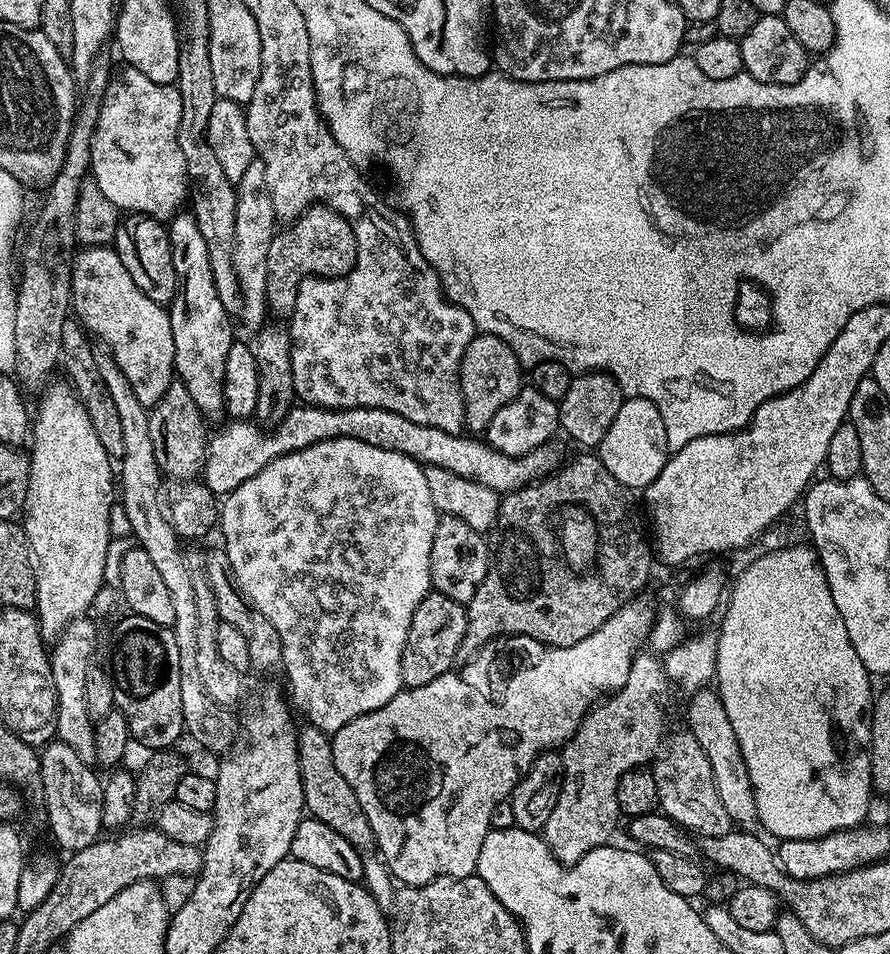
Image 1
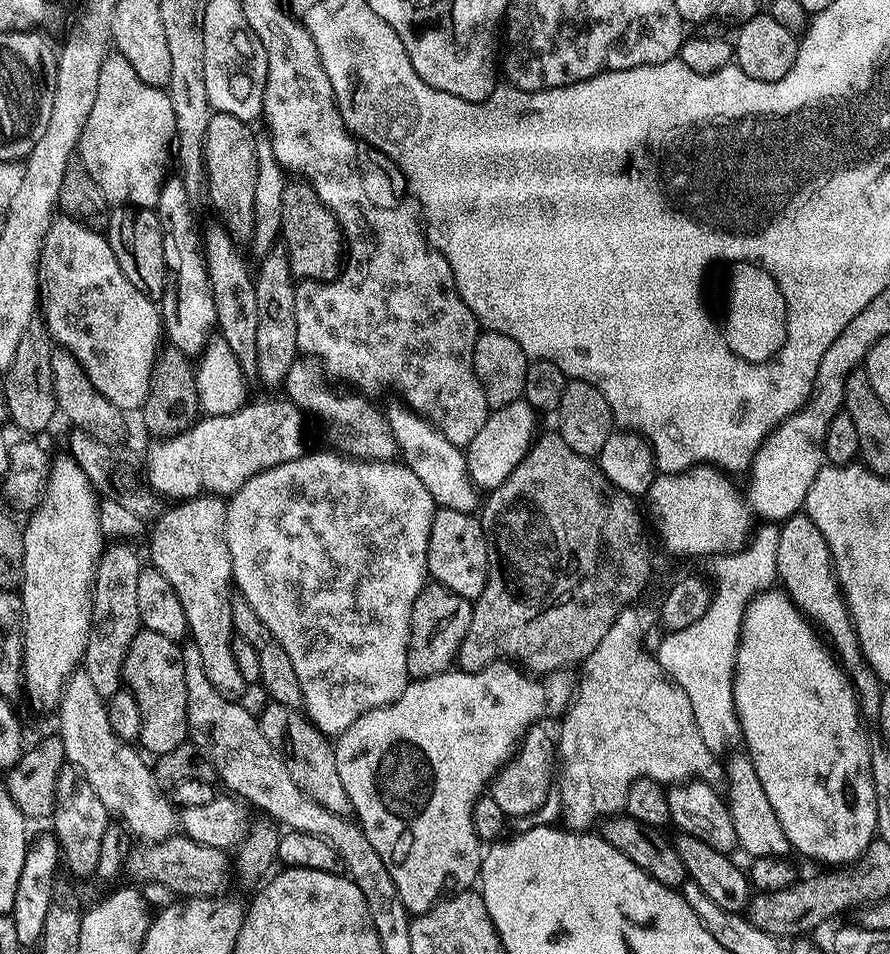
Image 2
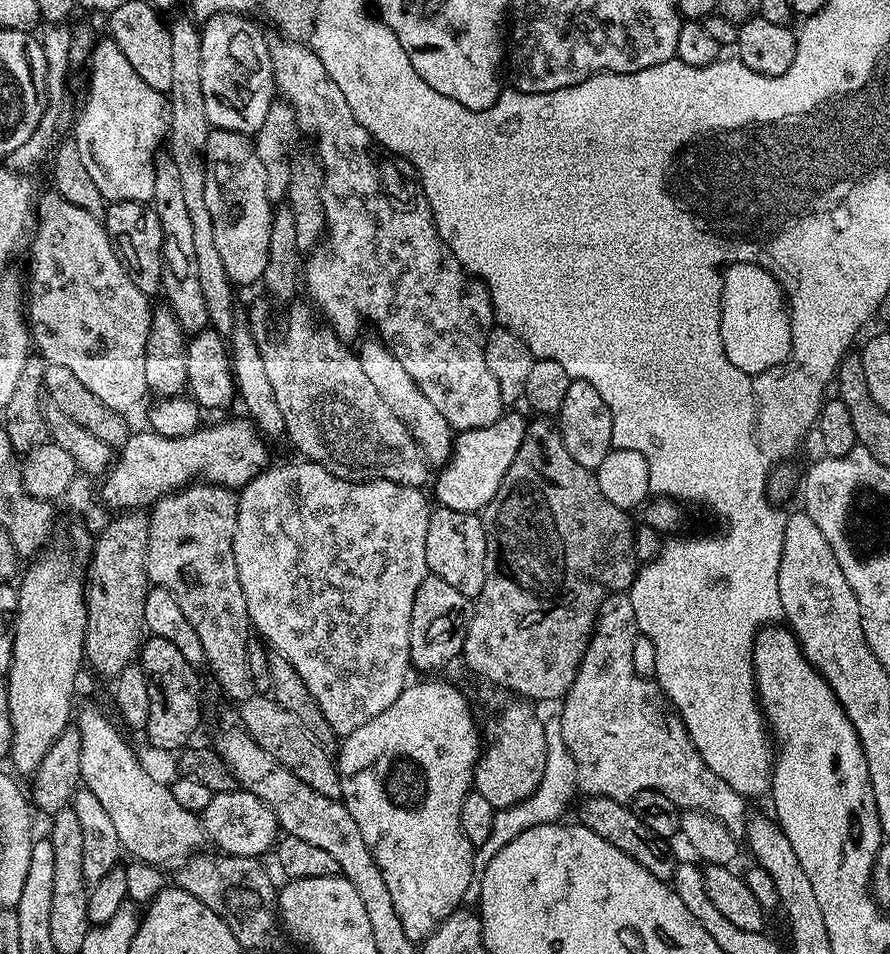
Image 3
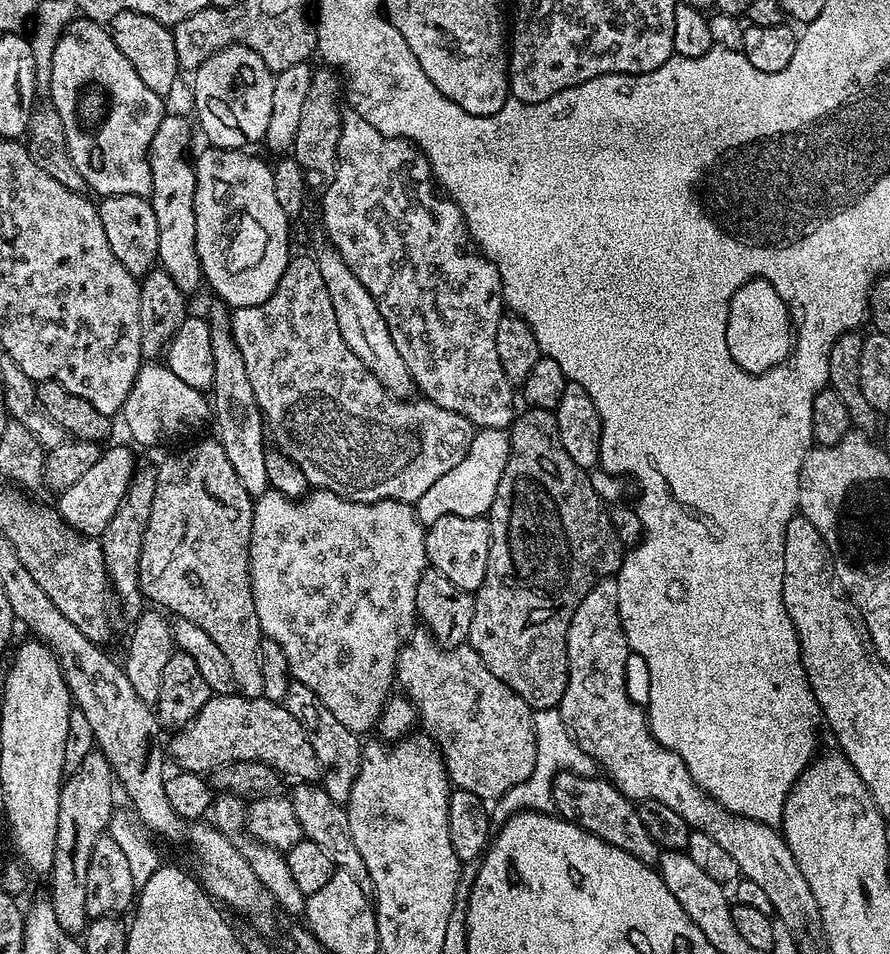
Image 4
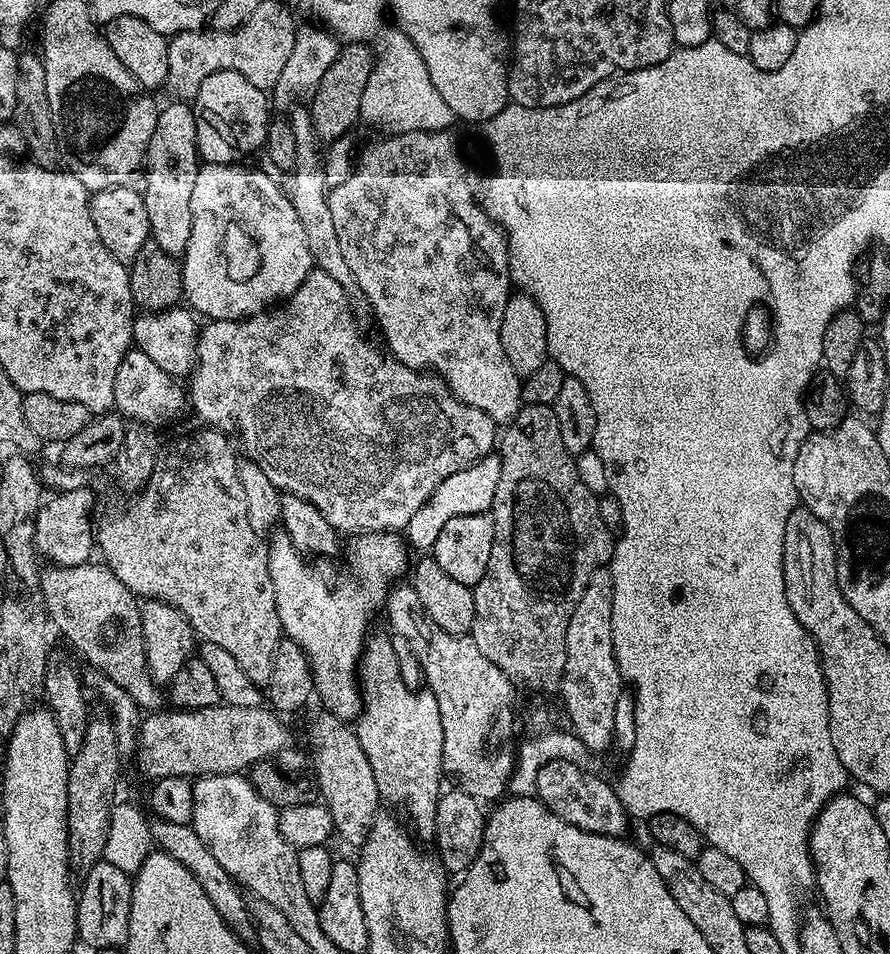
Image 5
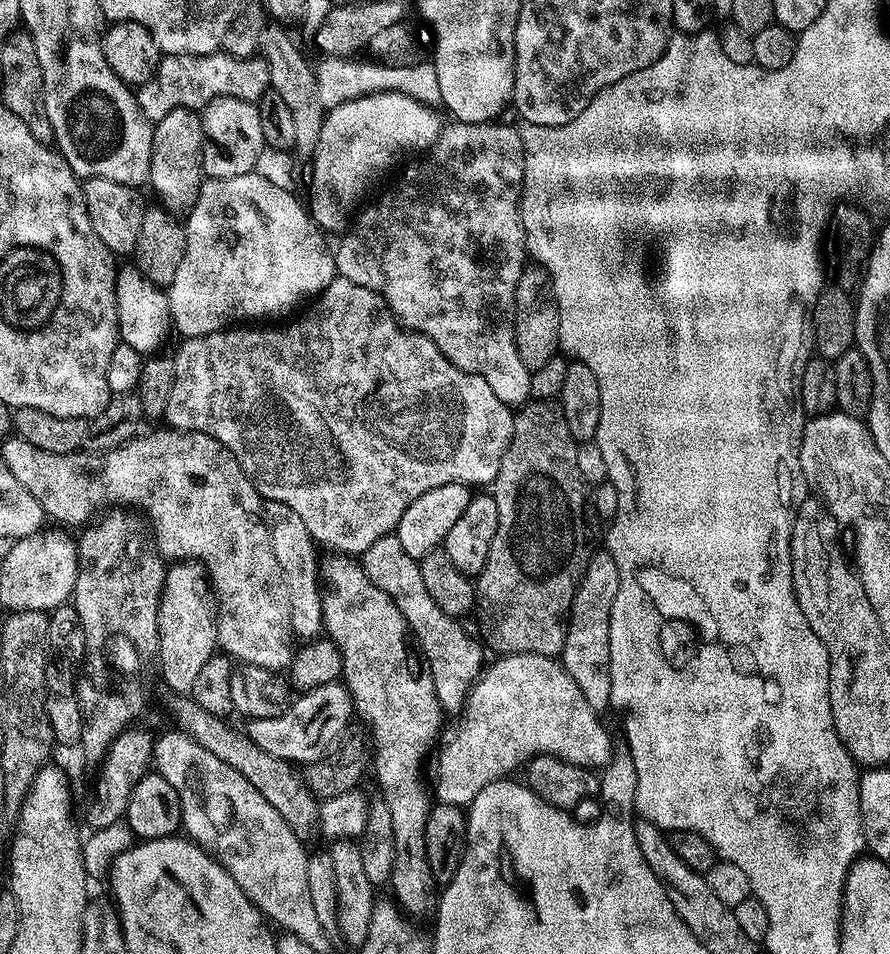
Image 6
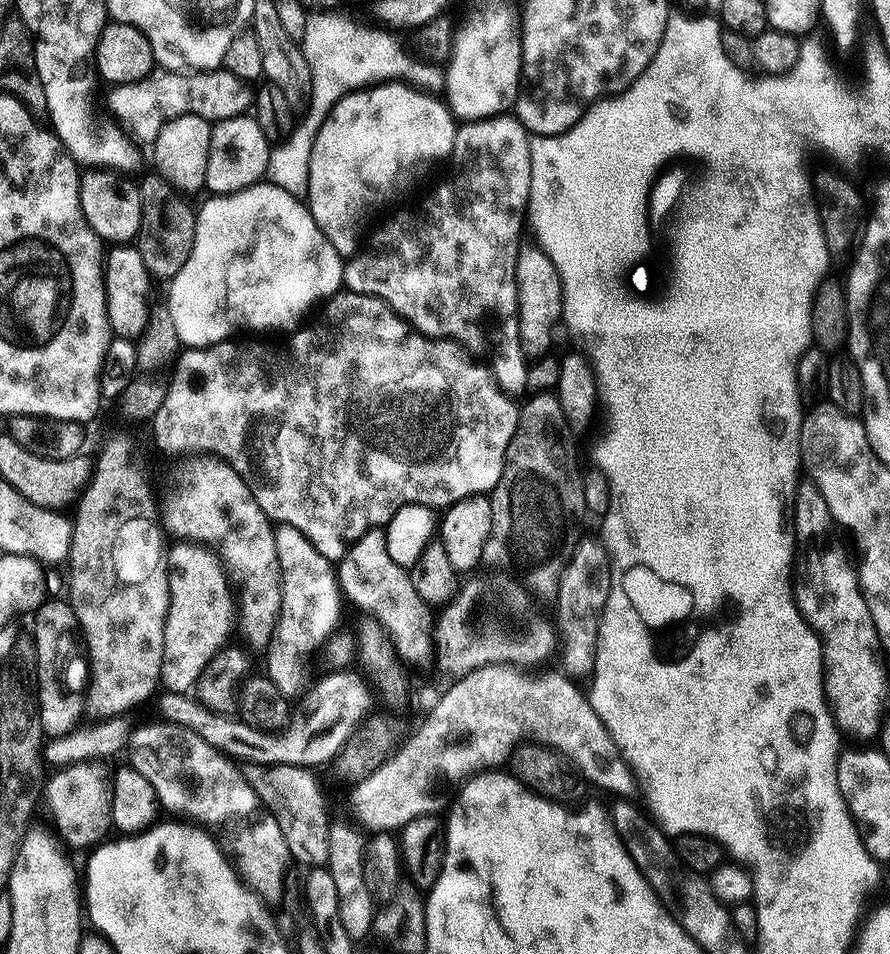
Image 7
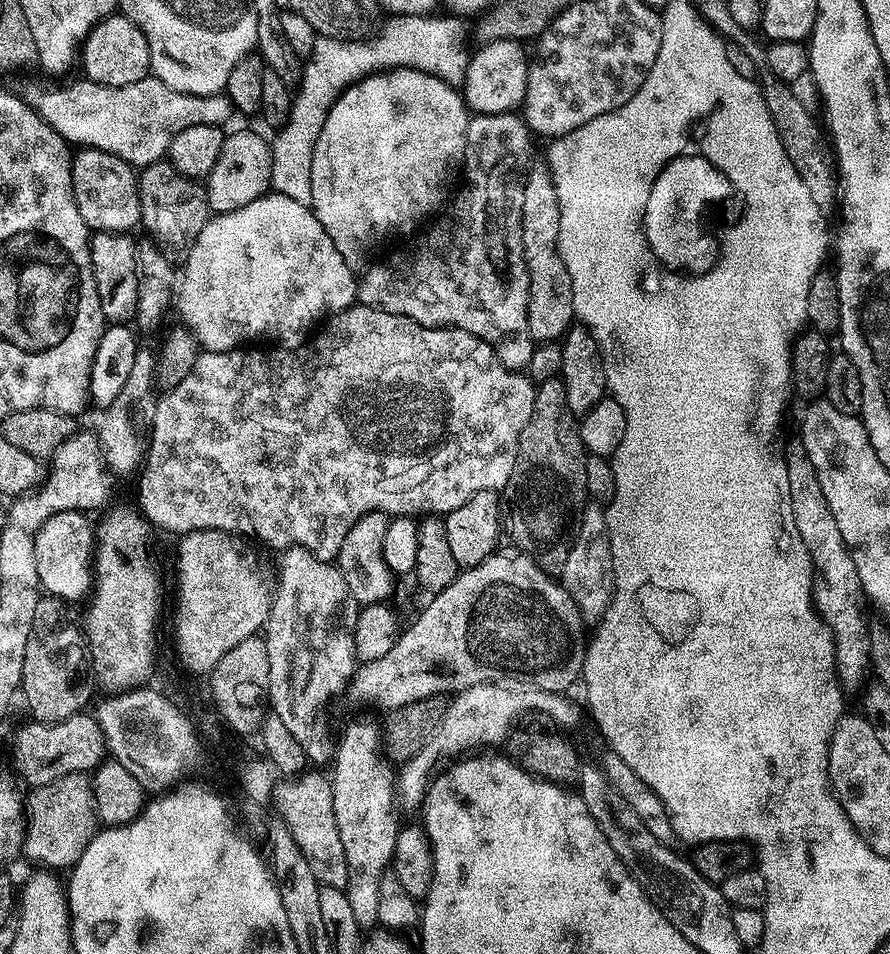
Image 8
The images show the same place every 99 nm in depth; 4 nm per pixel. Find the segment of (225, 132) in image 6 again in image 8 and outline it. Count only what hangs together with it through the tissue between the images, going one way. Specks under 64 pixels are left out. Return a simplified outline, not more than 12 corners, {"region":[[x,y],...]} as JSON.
{"region":[[225,135],[206,178],[213,213],[238,210],[270,188],[270,144]]}

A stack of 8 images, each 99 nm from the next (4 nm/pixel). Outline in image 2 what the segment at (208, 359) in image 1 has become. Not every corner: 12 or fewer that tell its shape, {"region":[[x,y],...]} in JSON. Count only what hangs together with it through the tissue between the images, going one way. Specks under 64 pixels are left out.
{"region":[[179,175],[154,211],[168,285],[162,332],[196,358],[217,326],[194,197]]}

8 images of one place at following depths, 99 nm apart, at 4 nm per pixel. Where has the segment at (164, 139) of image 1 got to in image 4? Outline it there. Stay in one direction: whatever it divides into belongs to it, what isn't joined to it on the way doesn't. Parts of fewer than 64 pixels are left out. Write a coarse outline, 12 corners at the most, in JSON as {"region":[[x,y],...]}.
{"region":[[70,21],[46,90],[100,198],[151,197],[165,101],[101,21]]}

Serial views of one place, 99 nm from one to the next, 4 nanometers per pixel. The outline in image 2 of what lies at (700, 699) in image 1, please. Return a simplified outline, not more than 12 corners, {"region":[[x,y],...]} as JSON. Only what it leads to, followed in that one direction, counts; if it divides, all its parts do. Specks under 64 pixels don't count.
{"region":[[746,754],[723,765],[739,851],[785,857],[790,845]]}

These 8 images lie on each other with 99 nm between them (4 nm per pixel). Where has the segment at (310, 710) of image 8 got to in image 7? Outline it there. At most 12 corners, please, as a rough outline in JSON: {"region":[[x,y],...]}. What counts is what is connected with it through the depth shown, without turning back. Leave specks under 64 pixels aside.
{"region":[[276,528],[282,606],[266,674],[309,687],[312,655],[337,631],[333,561]]}

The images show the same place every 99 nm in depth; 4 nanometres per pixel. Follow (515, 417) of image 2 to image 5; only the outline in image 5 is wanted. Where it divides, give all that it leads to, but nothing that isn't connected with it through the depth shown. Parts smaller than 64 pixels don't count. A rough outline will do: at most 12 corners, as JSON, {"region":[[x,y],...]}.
{"region":[[484,456],[450,474],[414,510],[413,549],[430,550],[442,526],[488,512],[502,474]]}

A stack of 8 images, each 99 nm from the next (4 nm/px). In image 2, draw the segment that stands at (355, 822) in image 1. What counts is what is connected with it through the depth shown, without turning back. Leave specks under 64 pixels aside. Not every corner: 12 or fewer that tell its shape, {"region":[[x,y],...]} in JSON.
{"region":[[271,702],[260,729],[290,778],[351,817],[333,741],[303,711]]}

